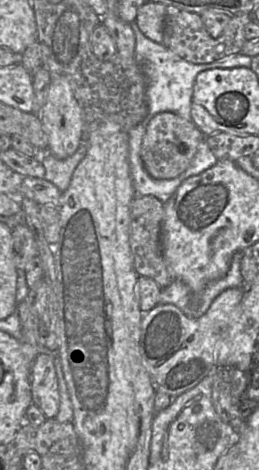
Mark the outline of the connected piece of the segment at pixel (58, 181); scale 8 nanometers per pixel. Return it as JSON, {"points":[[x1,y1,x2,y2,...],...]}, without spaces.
{"points":[[82,135,82,140,81,140,79,148,70,157,65,159,58,159,53,154,48,153,48,150,41,150,40,153,37,153,36,158,42,162,45,168,44,179,53,183,63,192,64,190,68,188,73,172,75,168,77,167,77,165,79,164,79,162,85,156,86,151,87,151,87,141,83,140,83,135]]}

